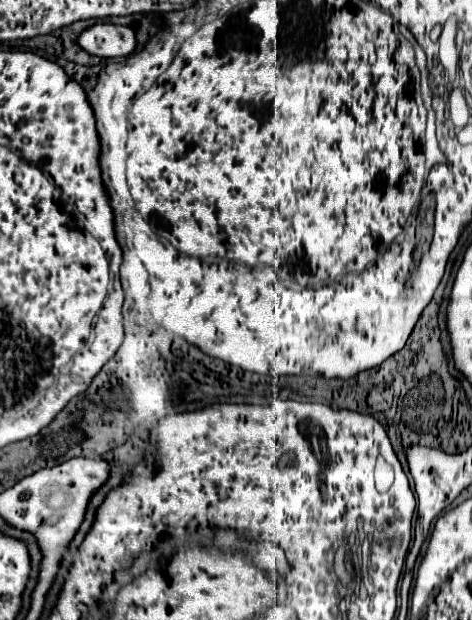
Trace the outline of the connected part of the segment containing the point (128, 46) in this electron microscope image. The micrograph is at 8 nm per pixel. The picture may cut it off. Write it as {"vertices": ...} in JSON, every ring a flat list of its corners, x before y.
{"vertices":[[97,23,81,33,79,45,97,57,123,57,135,49,137,39,131,27]]}

